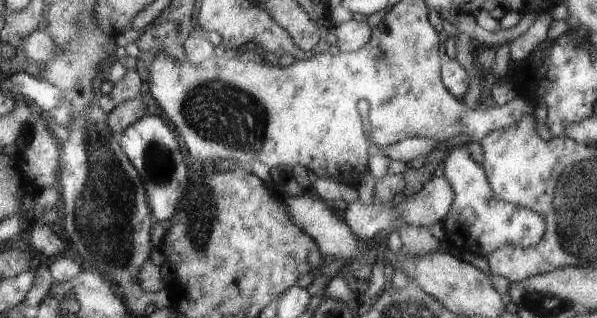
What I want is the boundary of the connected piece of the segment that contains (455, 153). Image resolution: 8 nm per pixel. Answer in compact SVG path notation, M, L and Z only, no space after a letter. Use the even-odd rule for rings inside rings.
M465 144L447 150L439 171L453 192L451 204L442 220L445 241L449 246L487 258L499 246L527 248L539 242L544 230L541 216L525 207L495 200L491 196L483 169L471 159Z

